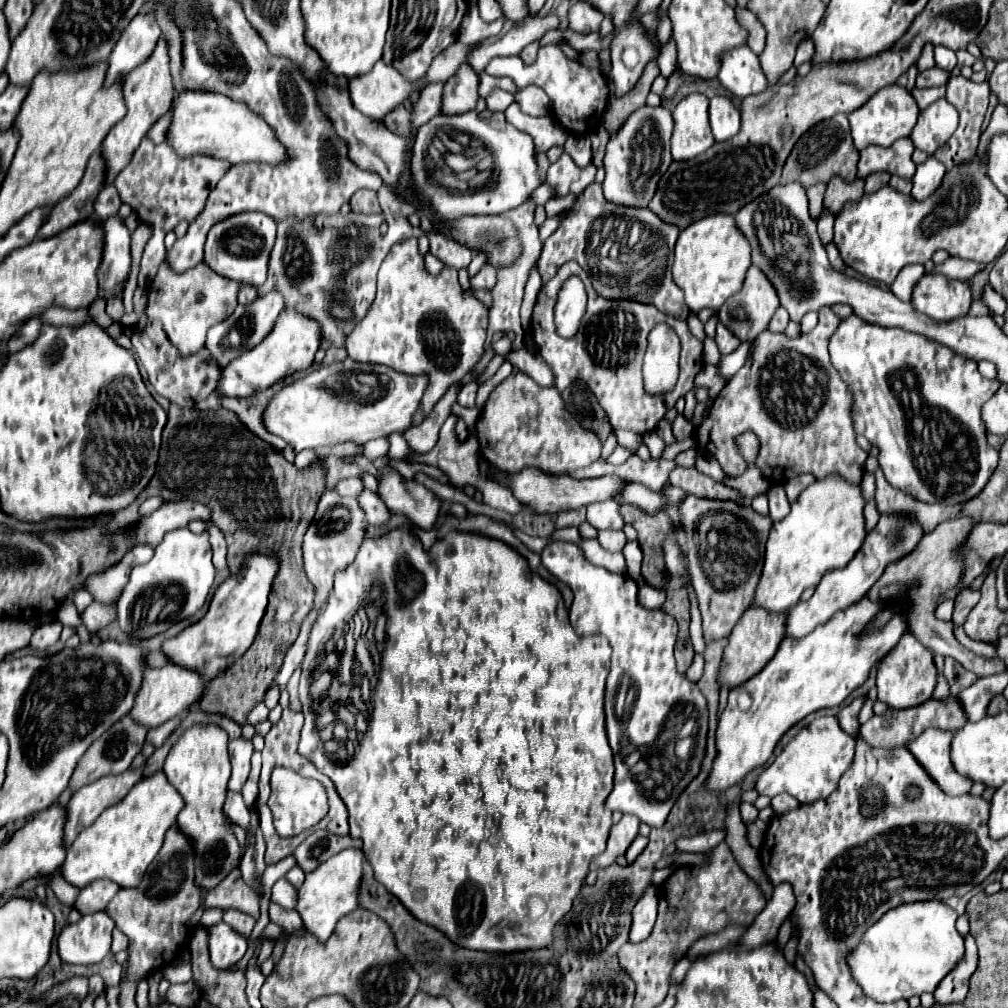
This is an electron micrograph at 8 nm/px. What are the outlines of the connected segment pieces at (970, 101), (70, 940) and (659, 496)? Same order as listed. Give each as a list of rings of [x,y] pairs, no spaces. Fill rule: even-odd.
[[[957,76],[957,78],[951,78],[947,82],[947,102],[951,102],[957,112],[959,112],[959,128],[955,130],[955,134],[949,138],[949,142],[945,146],[941,146],[933,156],[939,158],[945,168],[953,168],[957,164],[963,164],[967,162],[975,150],[977,150],[977,144],[979,144],[979,136],[981,136],[981,124],[983,124],[983,116],[987,112],[987,104],[989,104],[989,84],[987,82],[981,82],[981,84],[975,84],[963,76]]]
[[[87,914],[79,922],[69,924],[57,936],[57,950],[65,964],[97,964],[111,950],[111,932],[115,922],[105,914]]]
[[[625,482],[625,486],[621,486],[621,490],[613,496],[613,500],[617,500],[617,504],[629,504],[629,506],[637,506],[639,510],[643,510],[649,516],[655,516],[663,510],[667,510],[669,506],[679,506],[685,498],[685,492],[681,488],[661,488],[661,490],[649,490],[647,486],[643,486],[641,482]]]

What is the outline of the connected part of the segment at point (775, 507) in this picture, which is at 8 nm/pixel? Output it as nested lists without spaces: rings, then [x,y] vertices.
[[[771,486],[771,490],[767,492],[769,498],[769,516],[773,520],[781,520],[787,516],[787,496],[783,486]]]

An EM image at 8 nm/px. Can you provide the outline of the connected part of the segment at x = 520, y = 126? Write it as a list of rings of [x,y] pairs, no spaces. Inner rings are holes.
[[[517,102],[505,110],[505,116],[517,130],[533,136],[537,152],[547,152],[551,146],[563,146],[567,140],[567,130],[559,126],[555,118],[529,118],[521,112]]]

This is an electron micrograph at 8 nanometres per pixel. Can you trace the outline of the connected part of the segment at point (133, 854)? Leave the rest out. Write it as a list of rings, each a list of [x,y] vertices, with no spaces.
[[[163,772],[143,778],[119,804],[107,808],[89,828],[79,832],[77,840],[67,850],[67,858],[59,870],[61,876],[77,888],[85,888],[99,878],[107,878],[119,884],[119,888],[137,886],[155,860],[165,832],[175,824],[181,808],[183,798],[167,782]]]

